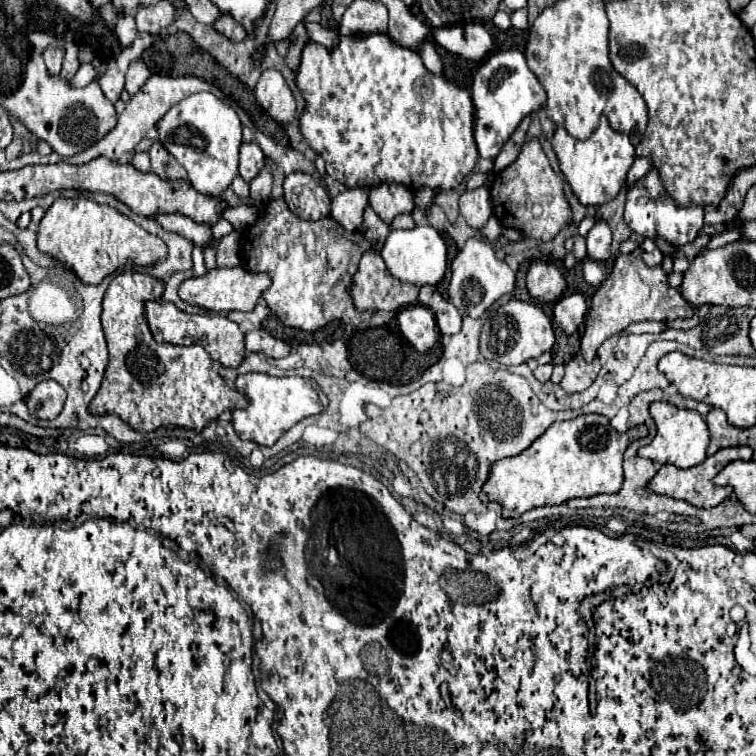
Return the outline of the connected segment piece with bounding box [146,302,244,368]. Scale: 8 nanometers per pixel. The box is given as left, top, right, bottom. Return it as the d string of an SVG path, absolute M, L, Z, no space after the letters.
M146 302L146 320L156 342L170 342L182 346L202 344L212 360L230 368L236 368L244 358L244 332L240 332L238 324L228 320L226 316L218 318L212 314L186 314L170 302Z

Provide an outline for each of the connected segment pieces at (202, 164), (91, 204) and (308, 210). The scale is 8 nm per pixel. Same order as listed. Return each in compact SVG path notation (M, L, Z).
M210 92L192 94L174 104L158 122L158 140L186 168L188 182L200 194L220 196L238 174L242 124L238 114Z
M58 198L40 220L38 250L68 264L84 284L100 284L124 266L146 268L166 258L166 244L116 208L90 198Z
M292 172L286 176L284 200L288 202L288 208L304 220L320 220L330 214L330 196L318 178L304 172Z

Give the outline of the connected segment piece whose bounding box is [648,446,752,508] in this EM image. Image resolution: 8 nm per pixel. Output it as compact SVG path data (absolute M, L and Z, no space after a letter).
M734 446L734 448L722 448L718 450L714 456L708 456L702 464L692 466L688 470L676 468L672 464L664 464L658 474L652 478L652 482L648 484L648 488L654 494L662 494L662 496L670 496L670 498L678 498L684 500L696 508L714 508L718 506L722 500L726 500L732 494L730 486L714 486L712 478L724 468L728 466L732 460L752 460L752 448L750 446Z

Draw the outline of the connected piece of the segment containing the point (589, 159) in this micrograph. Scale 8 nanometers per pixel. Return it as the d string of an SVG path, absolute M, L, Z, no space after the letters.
M606 116L600 118L598 128L586 140L578 140L578 138L570 136L568 130L562 126L556 128L552 148L558 156L562 174L566 176L568 184L572 186L572 192L584 206L600 206L600 204L606 204L612 198L616 198L620 188L626 184L626 174L636 158L634 146L628 140L628 136L612 130Z

